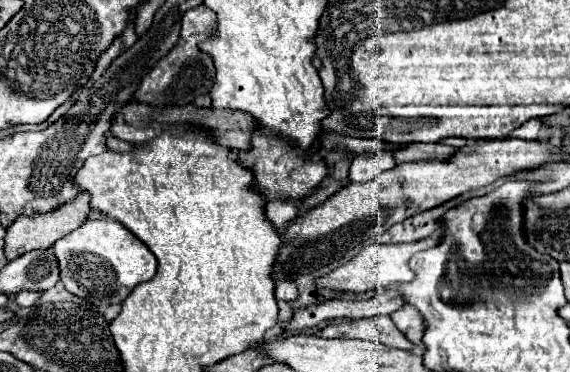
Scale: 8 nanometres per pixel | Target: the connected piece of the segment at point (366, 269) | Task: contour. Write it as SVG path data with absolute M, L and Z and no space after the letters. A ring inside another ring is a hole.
M432 236L432 238L424 238L424 240L418 240L418 242L412 242L412 244L370 244L366 246L364 250L358 252L358 256L354 256L350 262L338 266L336 270L332 270L330 274L318 278L318 286L322 288L332 288L336 292L370 292L374 288L386 288L390 284L404 284L404 282L412 282L414 280L414 272L410 270L408 262L410 258L420 252L420 250L428 250L428 248L434 248L438 246L440 238L438 236Z

